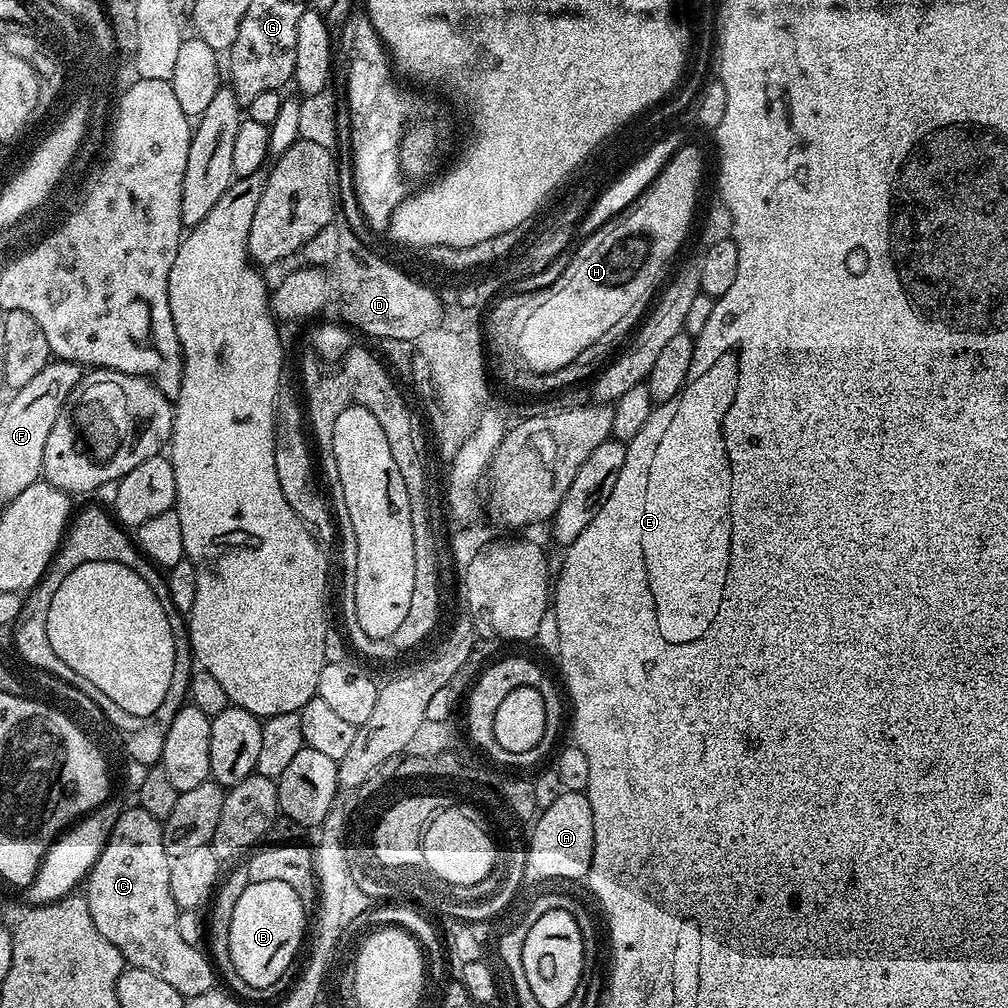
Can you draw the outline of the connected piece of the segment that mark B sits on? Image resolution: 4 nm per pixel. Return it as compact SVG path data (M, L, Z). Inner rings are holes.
M258 881L256 883L249 883L246 888L238 892L232 905L232 917L230 918L230 926L228 927L228 949L230 950L230 958L234 962L234 970L238 970L238 974L246 982L250 982L254 986L259 988L271 989L272 984L276 984L284 975L288 972L288 967L292 964L292 959L296 956L296 951L300 948L300 943L306 940L306 930L304 934L304 912L306 912L306 905L300 901L298 894L293 888L285 884L284 882L276 881Z

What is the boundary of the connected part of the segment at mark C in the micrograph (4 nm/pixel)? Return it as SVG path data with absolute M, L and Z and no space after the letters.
M139 806L125 807L108 833L100 857L92 864L92 870L86 877L87 884L88 909L90 918L94 918L94 926L98 926L98 934L116 947L131 967L150 970L150 974L174 986L174 990L185 998L213 991L214 965L211 959L200 948L189 946L178 930L180 912L174 902L174 894L170 894L170 857L164 845L161 821Z

